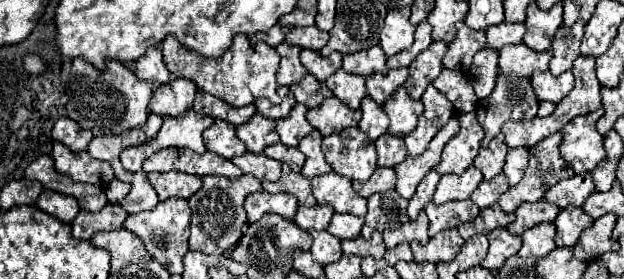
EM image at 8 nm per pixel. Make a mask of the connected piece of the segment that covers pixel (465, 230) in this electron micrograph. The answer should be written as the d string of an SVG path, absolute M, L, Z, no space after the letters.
M496 203L496 205L490 205L486 209L482 209L478 213L478 217L474 221L466 221L458 227L460 235L464 239L470 239L474 235L488 235L490 231L494 231L496 227L506 227L514 221L514 215L512 213L504 213L502 207Z

